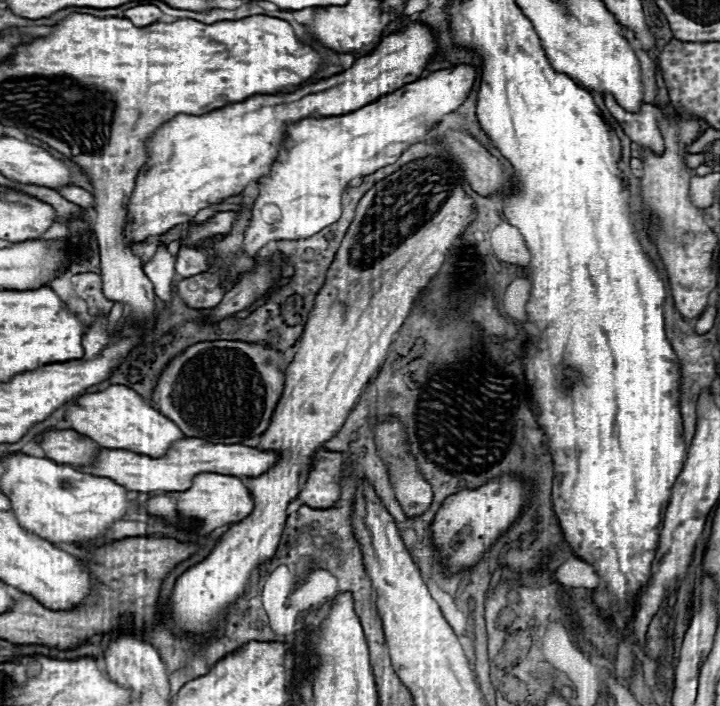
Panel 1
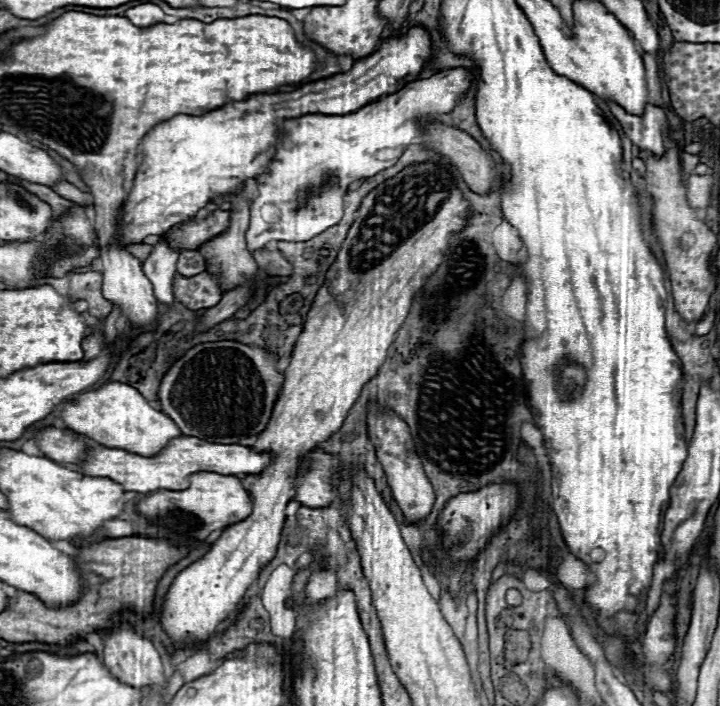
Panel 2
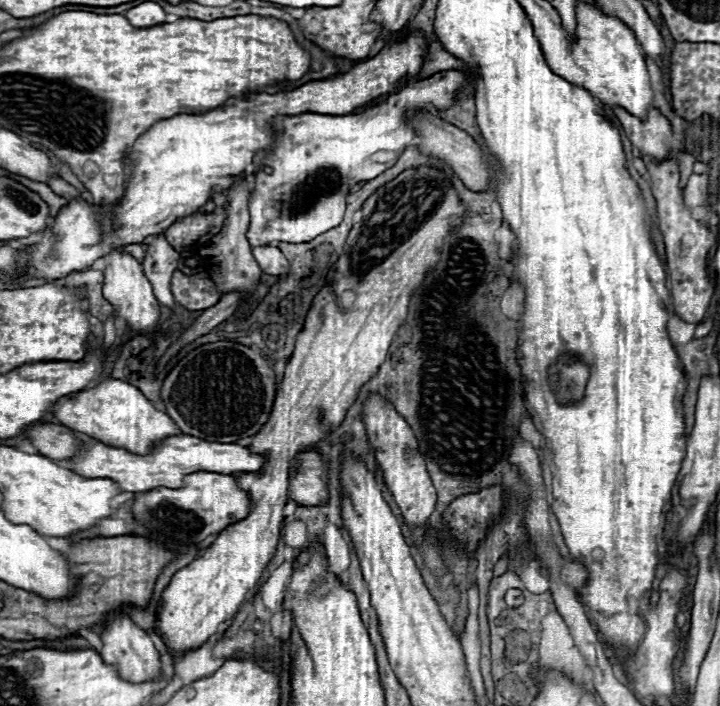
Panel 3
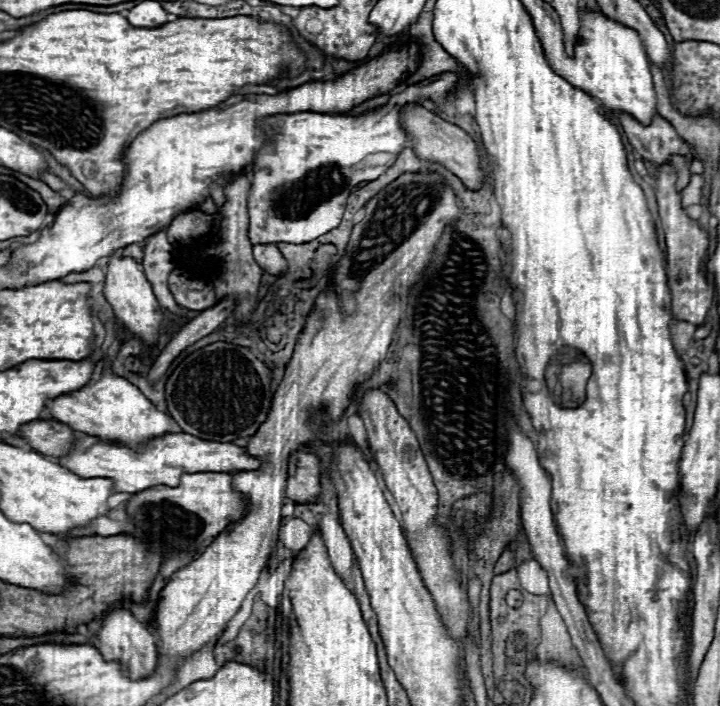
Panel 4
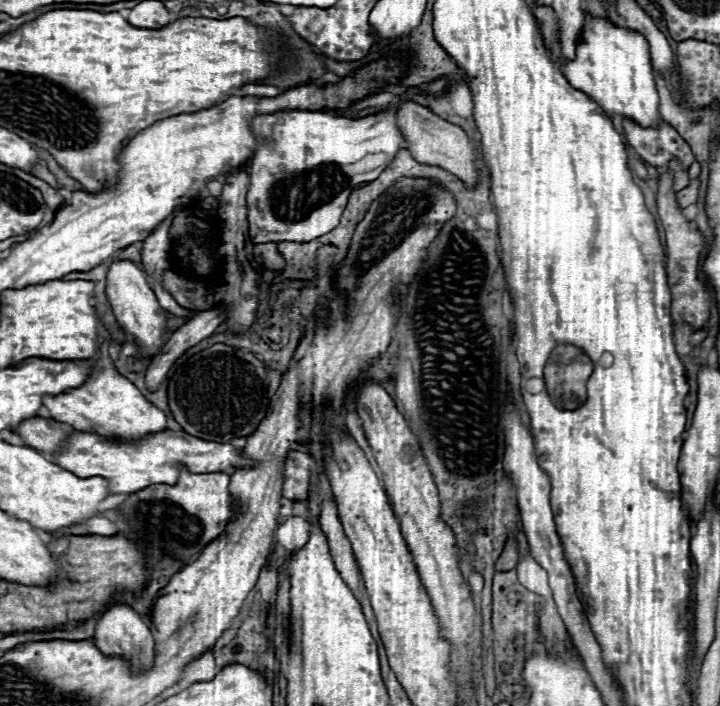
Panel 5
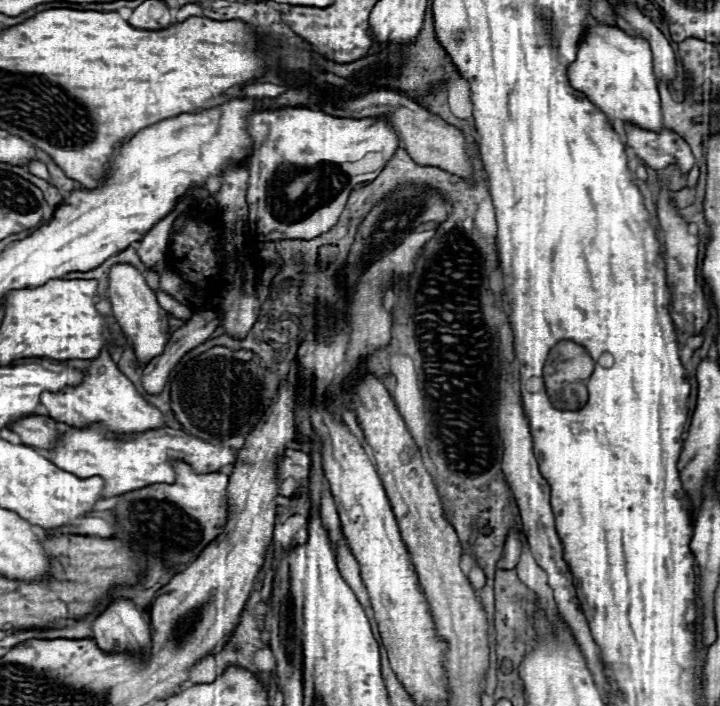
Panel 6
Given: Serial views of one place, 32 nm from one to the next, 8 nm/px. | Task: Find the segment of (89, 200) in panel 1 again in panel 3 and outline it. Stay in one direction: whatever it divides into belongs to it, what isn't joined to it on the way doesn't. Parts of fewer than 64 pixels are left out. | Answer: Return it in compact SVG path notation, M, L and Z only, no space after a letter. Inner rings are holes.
M48 178L48 186L50 186L56 194L60 194L60 196L70 196L70 198L82 196L74 186L70 186L68 182L64 182L62 178Z

